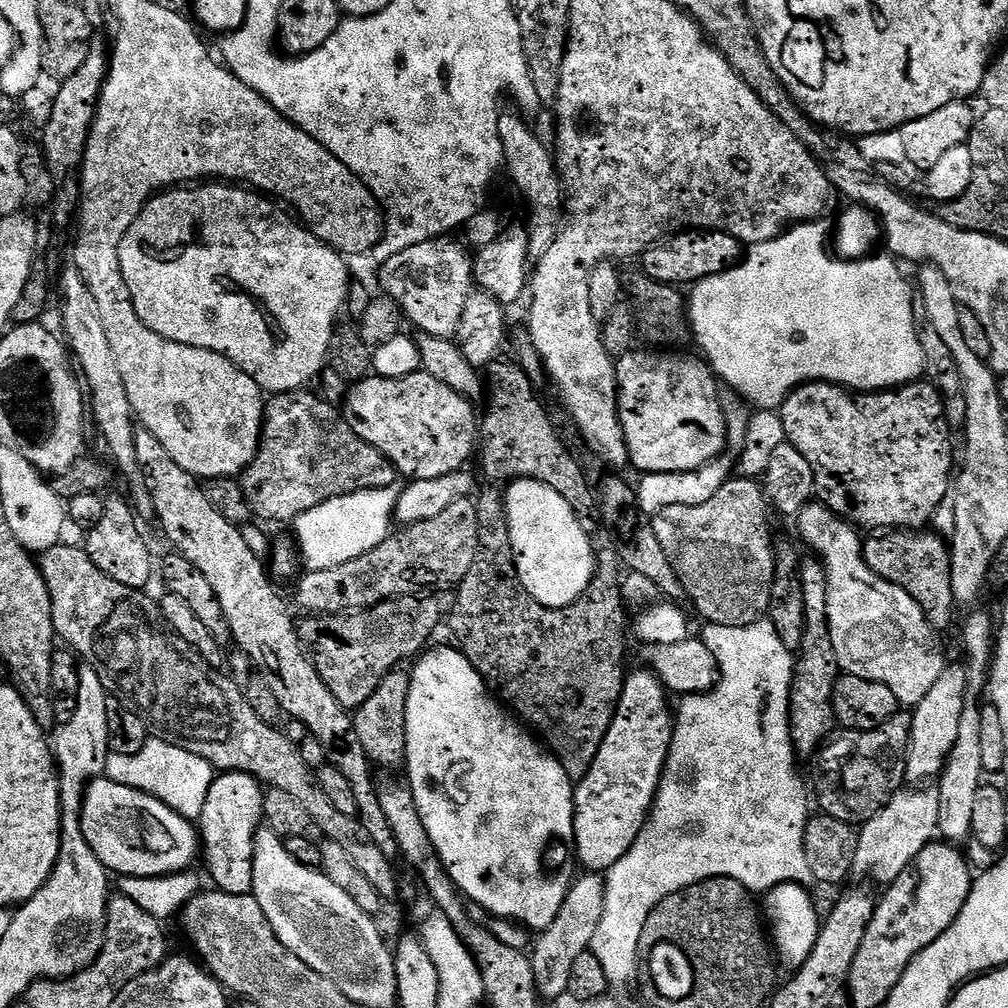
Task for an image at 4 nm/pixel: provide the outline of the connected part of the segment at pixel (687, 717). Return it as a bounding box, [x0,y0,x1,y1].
[590,618,813,986]

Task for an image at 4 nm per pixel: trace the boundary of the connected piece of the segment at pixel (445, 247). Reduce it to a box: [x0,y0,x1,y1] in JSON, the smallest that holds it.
[380,234,474,340]

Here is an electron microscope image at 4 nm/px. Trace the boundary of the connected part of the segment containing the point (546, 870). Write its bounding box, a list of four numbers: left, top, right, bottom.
[406,647,576,930]

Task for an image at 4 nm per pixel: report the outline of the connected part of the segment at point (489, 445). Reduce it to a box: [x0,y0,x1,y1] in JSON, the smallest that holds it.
[478,359,585,496]

